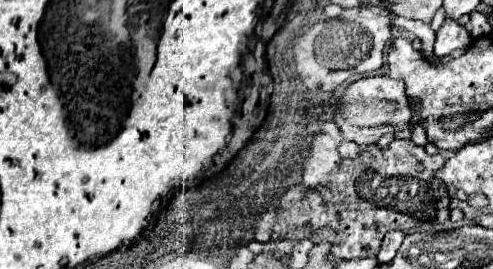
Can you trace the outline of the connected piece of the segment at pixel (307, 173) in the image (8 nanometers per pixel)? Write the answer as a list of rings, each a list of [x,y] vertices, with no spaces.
[[[331,121],[325,123],[319,135],[311,143],[311,153],[305,159],[305,169],[303,169],[303,183],[311,189],[319,187],[325,183],[333,171],[339,169],[341,155],[337,151],[339,143],[343,141],[343,135],[339,127]]]

